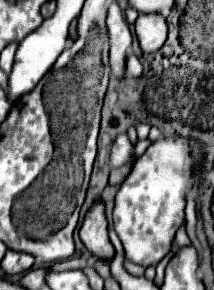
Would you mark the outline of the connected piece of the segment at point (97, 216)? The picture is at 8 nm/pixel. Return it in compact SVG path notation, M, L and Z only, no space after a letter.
M101 198L95 200L95 204L89 208L89 212L85 214L83 226L79 230L79 236L83 240L83 244L101 258L111 260L113 258L113 246L109 242L107 236L107 218L105 218L105 204Z

